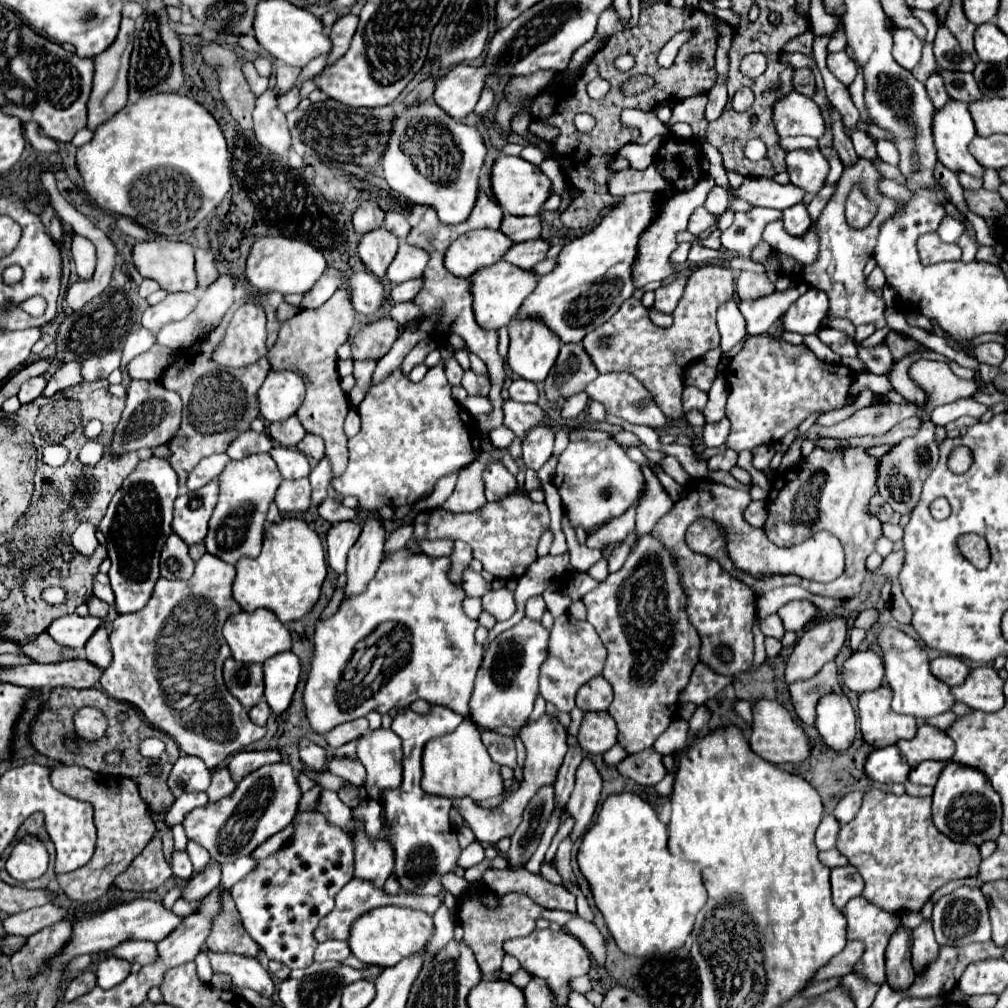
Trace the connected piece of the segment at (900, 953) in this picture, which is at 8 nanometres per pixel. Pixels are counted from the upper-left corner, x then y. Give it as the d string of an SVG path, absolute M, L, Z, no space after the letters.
M900 927L886 949L886 983L892 989L908 989L914 983L914 969L910 963L910 933Z

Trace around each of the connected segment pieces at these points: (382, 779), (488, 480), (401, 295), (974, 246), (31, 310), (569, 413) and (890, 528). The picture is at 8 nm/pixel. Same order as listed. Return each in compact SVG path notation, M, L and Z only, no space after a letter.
M380 727L364 735L358 743L358 759L368 773L368 791L378 793L402 785L402 747L400 737L392 729Z
M492 463L484 473L484 485L486 499L496 501L516 491L516 477L502 463Z
M422 277L416 279L416 281L406 281L406 283L400 283L396 285L392 291L390 291L390 299L394 303L404 303L404 301L412 301L416 297L416 293L420 291L420 285L422 285Z
M964 229L964 233L960 235L956 245L962 249L962 259L964 261L972 261L976 257L976 253L978 253L978 247L980 247L974 229Z
M34 296L21 303L20 307L28 314L38 317L44 313L46 309L46 301L41 296Z
M580 393L576 397L570 397L568 401L564 401L562 407L562 419L574 419L576 415L582 413L582 409L588 405L589 397L586 393Z
M883 523L882 524L883 535L889 538L891 541L900 541L903 538L903 528L898 524Z

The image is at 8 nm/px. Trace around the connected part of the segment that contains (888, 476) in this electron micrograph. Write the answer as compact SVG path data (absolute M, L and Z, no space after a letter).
M930 421L922 423L920 431L914 437L908 437L904 441L900 441L888 455L884 455L880 459L880 477L878 477L880 495L892 505L894 511L898 511L902 515L910 513L914 509L914 505L920 499L924 481L928 479L928 475L936 467L938 445L936 445L936 433L934 433L934 429L936 429L934 423L930 423Z

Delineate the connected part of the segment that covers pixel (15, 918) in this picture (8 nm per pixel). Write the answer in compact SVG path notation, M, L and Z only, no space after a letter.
M42 905L42 907L32 907L28 911L22 911L18 915L10 915L8 919L4 919L4 927L12 935L30 937L40 929L58 923L62 917L66 917L66 911L62 907Z

